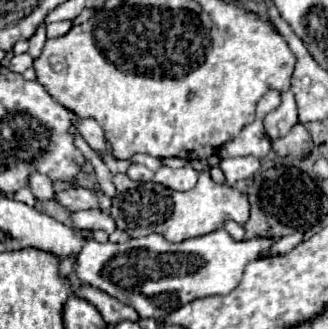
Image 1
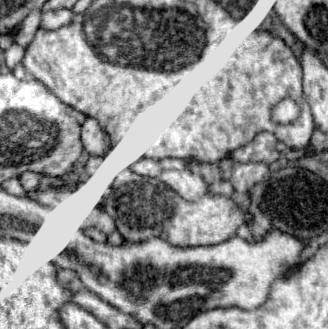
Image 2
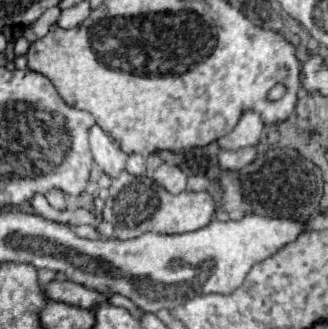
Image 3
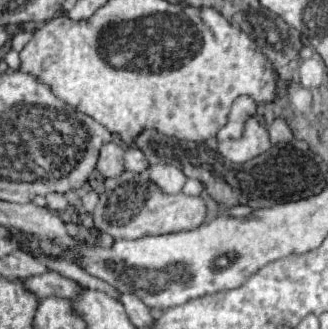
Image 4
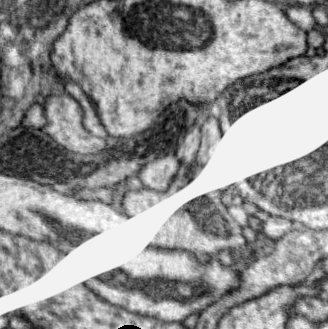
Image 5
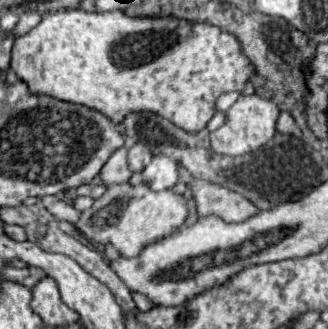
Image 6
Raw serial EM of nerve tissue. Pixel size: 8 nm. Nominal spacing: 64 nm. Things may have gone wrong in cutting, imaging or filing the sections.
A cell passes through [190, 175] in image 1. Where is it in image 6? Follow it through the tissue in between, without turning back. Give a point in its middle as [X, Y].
[161, 173]

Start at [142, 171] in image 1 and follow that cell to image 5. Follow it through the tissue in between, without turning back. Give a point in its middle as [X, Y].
[188, 148]

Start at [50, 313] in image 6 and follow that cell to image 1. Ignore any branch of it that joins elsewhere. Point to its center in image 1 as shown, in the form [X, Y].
[82, 321]

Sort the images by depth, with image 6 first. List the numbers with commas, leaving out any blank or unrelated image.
6, 5, 4, 3, 2, 1

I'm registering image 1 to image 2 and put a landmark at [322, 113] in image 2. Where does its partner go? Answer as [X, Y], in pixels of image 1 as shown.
[307, 98]

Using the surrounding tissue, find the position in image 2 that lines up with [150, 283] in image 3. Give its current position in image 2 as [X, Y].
[163, 301]

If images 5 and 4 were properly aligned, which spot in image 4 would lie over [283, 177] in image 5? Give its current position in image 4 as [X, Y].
[53, 151]

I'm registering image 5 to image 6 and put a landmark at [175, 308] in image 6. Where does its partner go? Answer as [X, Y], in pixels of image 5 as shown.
[164, 321]

